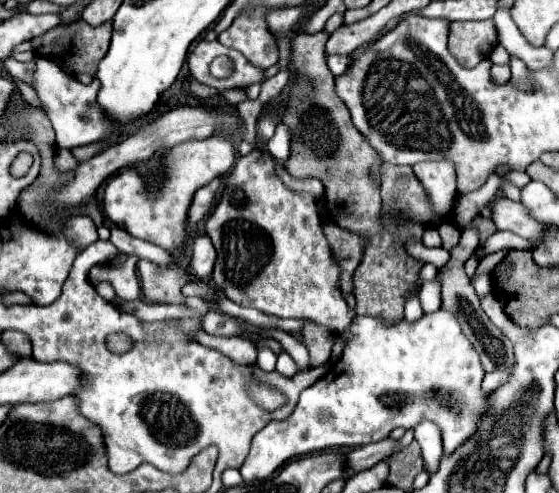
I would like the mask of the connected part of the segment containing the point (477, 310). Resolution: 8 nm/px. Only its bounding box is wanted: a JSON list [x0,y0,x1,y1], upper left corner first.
[441,229,513,371]

